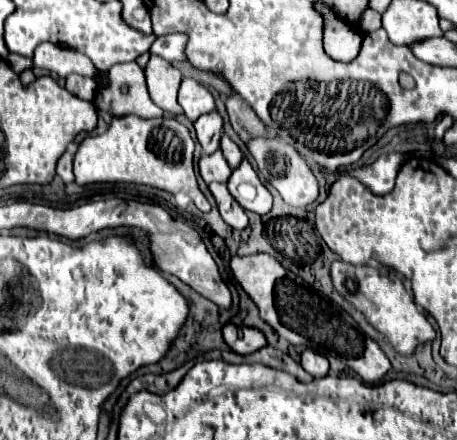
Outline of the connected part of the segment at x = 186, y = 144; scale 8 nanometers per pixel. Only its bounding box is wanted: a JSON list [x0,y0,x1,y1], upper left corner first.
[74,115,210,213]

